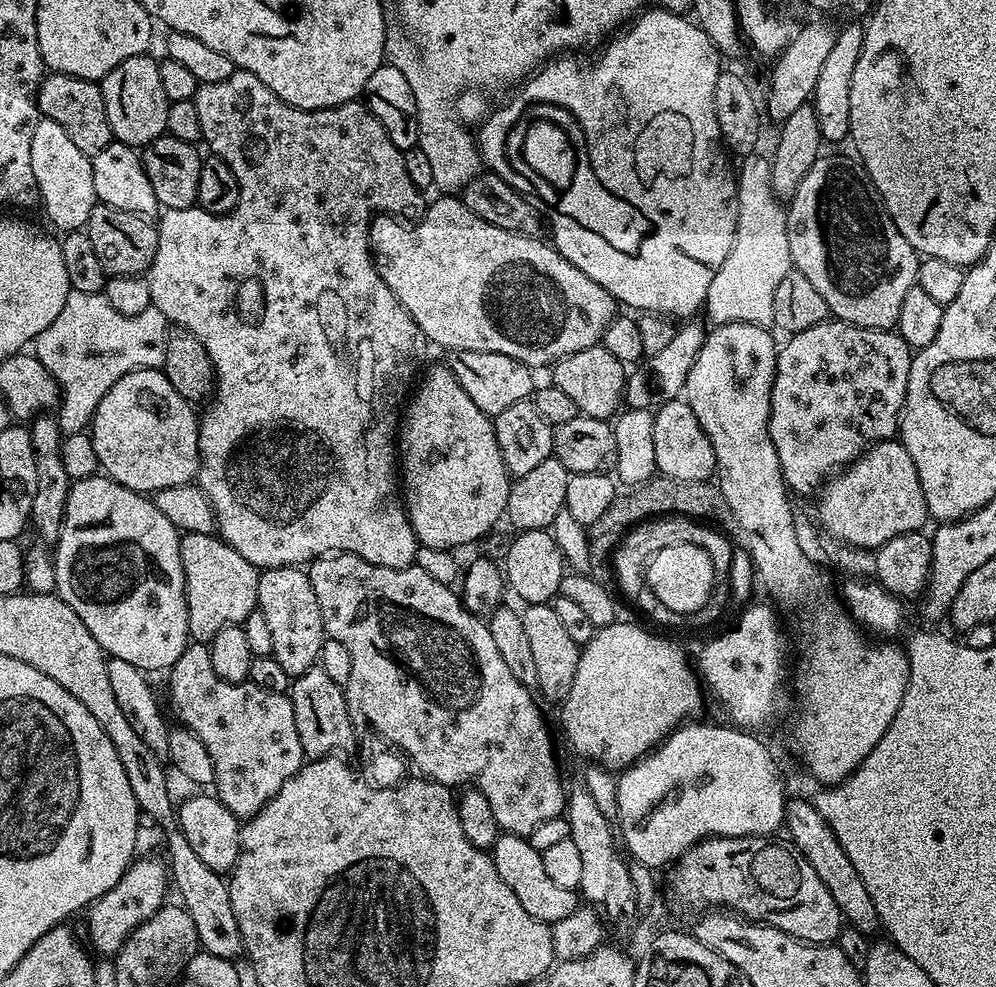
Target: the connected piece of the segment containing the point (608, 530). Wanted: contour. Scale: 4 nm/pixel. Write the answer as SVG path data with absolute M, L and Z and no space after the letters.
M656 474L644 483L629 487L624 491L617 495L614 502L610 502L610 506L606 506L606 514L602 514L602 518L598 518L587 529L589 554L593 561L607 561L612 555L613 545L629 528L635 528L636 525L643 524L644 521L657 516L673 514L690 516L701 522L715 522L717 525L724 523L727 525L730 520L726 498L722 498L719 483L713 482L711 479L686 482L678 478Z

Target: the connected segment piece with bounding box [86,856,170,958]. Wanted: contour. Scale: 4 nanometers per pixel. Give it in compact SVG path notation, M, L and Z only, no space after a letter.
M148 856L145 860L133 859L122 874L122 878L106 894L102 894L96 903L87 909L88 940L93 949L97 948L108 958L115 957L126 938L142 922L146 922L158 909L165 907L164 895L170 892L170 868L163 859L155 860Z

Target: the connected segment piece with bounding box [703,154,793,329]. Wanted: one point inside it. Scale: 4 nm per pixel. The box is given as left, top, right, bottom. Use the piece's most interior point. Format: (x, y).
(743, 289)

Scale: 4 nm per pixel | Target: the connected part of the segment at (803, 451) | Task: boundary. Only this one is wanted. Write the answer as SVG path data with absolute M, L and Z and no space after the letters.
M829 318L822 321L818 326L810 326L810 330L791 333L788 340L779 345L776 354L776 373L772 382L772 397L770 398L770 438L774 442L774 450L778 454L780 469L784 475L784 483L788 485L793 493L800 496L808 496L819 493L826 481L833 474L841 471L845 466L857 460L863 454L865 448L881 440L890 440L897 435L900 427L900 413L904 411L904 399L906 398L906 382L910 378L910 366L912 365L913 349L901 338L900 333L895 330L882 328L863 328L847 324L844 320Z

